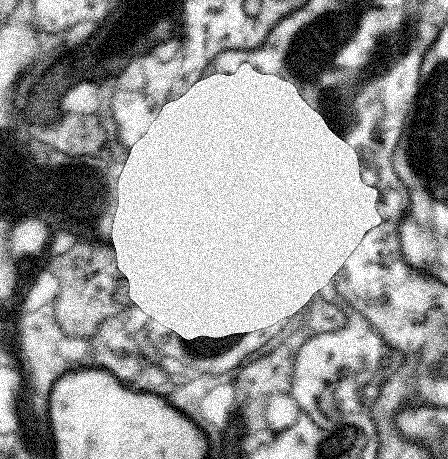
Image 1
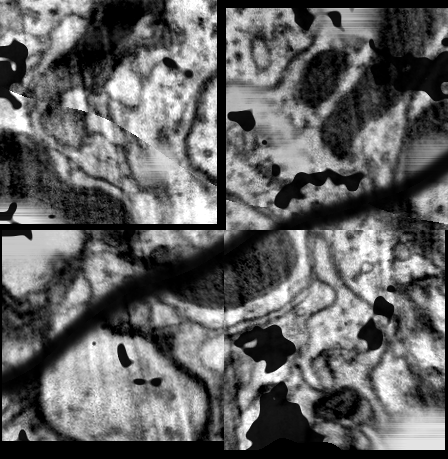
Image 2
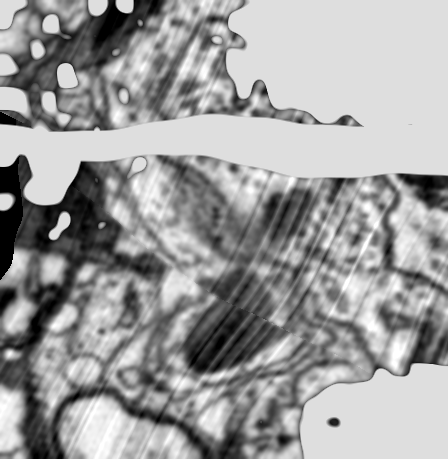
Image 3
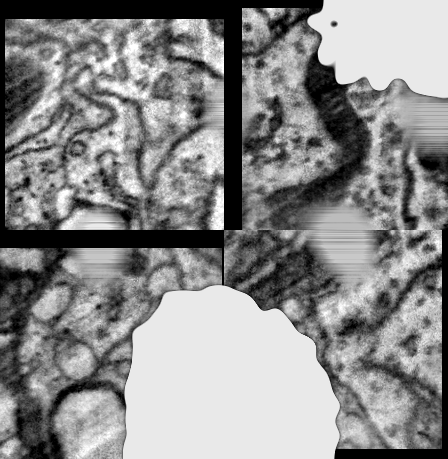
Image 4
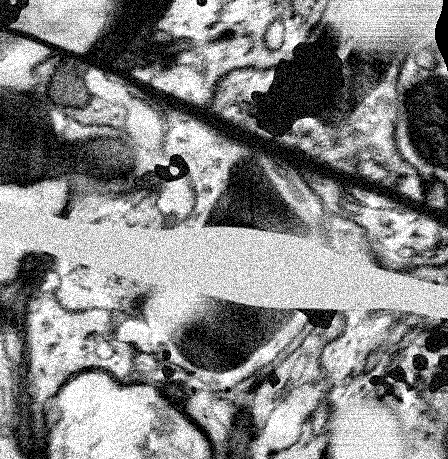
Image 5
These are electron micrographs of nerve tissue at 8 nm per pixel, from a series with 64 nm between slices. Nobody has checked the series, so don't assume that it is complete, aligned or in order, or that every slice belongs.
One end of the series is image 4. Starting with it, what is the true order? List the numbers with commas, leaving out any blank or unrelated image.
4, 3, 1, 2, 5

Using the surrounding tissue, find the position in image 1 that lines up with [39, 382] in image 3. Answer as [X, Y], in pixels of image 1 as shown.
[27, 358]

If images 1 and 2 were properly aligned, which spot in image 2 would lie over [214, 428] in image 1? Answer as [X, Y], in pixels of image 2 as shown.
[212, 380]

